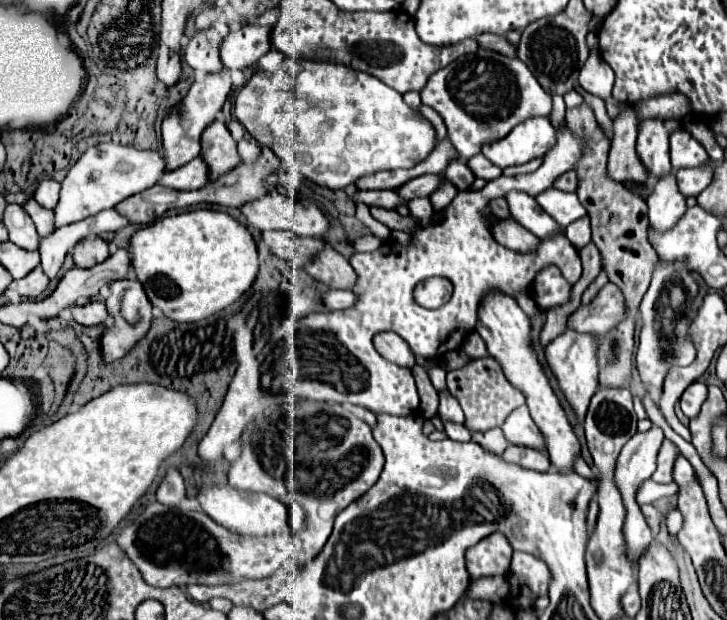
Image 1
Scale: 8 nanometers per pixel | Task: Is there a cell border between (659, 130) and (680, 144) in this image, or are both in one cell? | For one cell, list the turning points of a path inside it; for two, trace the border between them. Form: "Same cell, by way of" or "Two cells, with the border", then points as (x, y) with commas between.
Two cells, with the border (673, 171), (673, 166), (670, 162), (670, 132), (673, 132), (676, 128), (683, 127)

